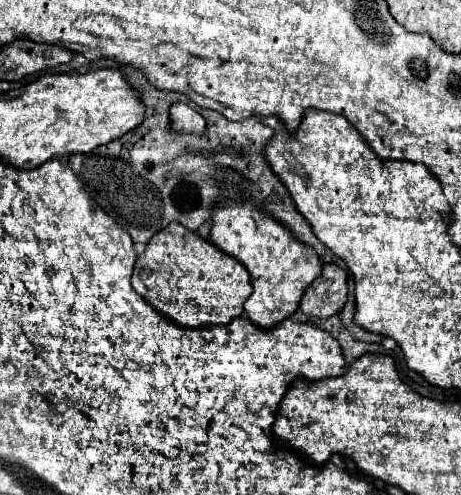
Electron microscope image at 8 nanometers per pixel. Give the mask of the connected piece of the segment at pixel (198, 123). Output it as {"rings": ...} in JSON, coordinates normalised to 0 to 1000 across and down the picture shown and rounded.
{"rings":[[[388,206],[388,210],[371,214],[371,259],[380,259],[380,267],[423,267],[423,271],[432,271],[432,267],[445,263],[445,242],[414,214]]]}

